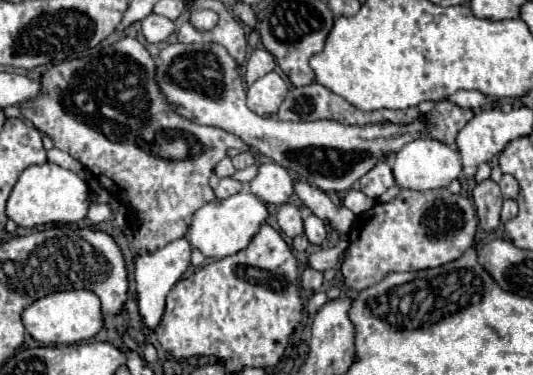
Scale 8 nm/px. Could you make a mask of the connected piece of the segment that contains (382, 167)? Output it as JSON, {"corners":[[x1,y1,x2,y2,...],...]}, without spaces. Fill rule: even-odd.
{"corners":[[379,162,359,182,361,182,361,192,367,194,367,196,371,196,371,198,381,196,387,188,391,188,395,184,391,166,387,162]]}

